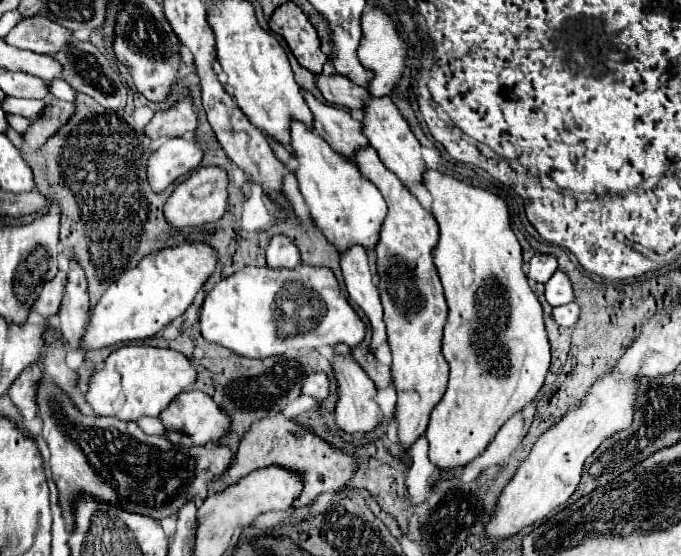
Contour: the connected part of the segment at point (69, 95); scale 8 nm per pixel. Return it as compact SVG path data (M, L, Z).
M52 80L52 82L50 82L50 92L52 92L58 100L66 100L66 102L72 102L72 104L74 104L76 92L68 86L66 80Z

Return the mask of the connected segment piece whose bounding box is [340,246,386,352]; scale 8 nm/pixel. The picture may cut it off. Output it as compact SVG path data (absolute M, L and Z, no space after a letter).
M352 246L346 252L340 252L340 268L350 298L364 310L364 314L372 324L372 352L374 352L378 344L386 340L386 330L382 320L382 304L378 288L372 284L372 272L366 248Z

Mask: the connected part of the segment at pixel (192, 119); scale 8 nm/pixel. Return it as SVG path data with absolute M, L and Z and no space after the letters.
M190 94L182 96L174 106L160 110L146 124L146 136L152 140L160 136L186 136L198 128L198 112Z

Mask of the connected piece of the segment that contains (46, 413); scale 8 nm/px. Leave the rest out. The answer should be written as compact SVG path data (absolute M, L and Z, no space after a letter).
M44 376L38 384L38 408L44 420L42 438L48 442L52 454L51 471L54 472L54 480L60 490L60 506L66 518L68 532L74 530L74 498L78 498L78 494L90 494L92 498L110 502L126 512L162 520L168 516L178 516L178 510L190 498L194 498L194 502L202 502L210 492L210 482L214 482L214 478L220 478L232 462L232 452L222 444L182 448L164 440L162 436L144 434L136 422L104 416L90 418L82 414L78 408L74 408L70 398L66 398L66 394L58 386L54 386L54 382L48 376Z

